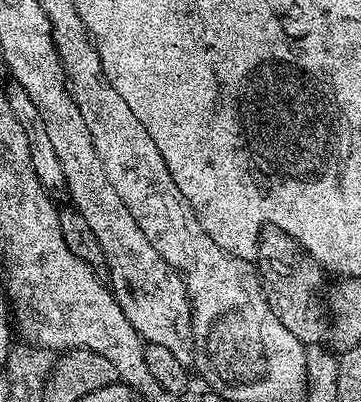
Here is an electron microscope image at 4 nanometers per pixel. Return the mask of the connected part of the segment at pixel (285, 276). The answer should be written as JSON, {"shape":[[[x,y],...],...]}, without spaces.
{"shape":[[[265,230],[262,231],[261,242],[257,246],[255,267],[275,318],[279,318],[279,322],[283,322],[283,326],[287,326],[287,330],[291,330],[291,334],[295,334],[295,338],[299,338],[299,342],[307,346],[319,343],[324,336],[326,339],[327,316],[323,311],[321,287],[327,276],[320,262],[306,252],[300,242],[291,238],[291,234]]]}

